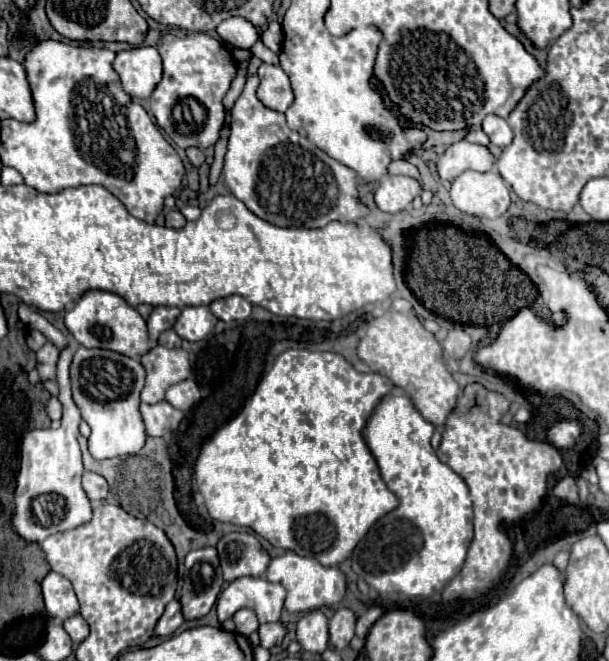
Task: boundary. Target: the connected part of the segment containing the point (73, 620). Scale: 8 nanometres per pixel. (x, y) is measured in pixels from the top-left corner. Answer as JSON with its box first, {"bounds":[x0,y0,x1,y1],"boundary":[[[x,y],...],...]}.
{"bounds":[63,615,89,645],"boundary":[[[75,615],[75,617],[69,617],[65,623],[63,623],[65,631],[71,635],[73,643],[79,645],[87,635],[89,635],[89,625],[87,621],[81,617],[81,615]]]}

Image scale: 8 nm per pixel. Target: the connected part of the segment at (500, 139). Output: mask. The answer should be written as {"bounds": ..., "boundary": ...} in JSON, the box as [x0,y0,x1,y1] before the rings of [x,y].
{"bounds":[483,115,513,147],"boundary":[[[487,115],[483,119],[483,131],[487,133],[489,141],[497,147],[507,147],[513,141],[513,131],[509,127],[509,123],[503,117],[497,115]]]}

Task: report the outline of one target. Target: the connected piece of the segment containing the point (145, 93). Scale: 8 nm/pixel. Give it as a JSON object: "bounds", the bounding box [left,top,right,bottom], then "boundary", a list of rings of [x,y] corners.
{"bounds":[113,47,161,99],"boundary":[[[135,47],[119,51],[113,69],[129,97],[147,99],[161,79],[161,57],[155,47]]]}

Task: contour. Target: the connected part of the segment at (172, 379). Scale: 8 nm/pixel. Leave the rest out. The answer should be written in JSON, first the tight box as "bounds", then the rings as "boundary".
{"bounds":[141,345,191,403],"boundary":[[[157,345],[141,357],[147,371],[147,383],[141,393],[143,403],[159,403],[165,397],[167,387],[189,379],[191,365],[183,349],[167,349]]]}

